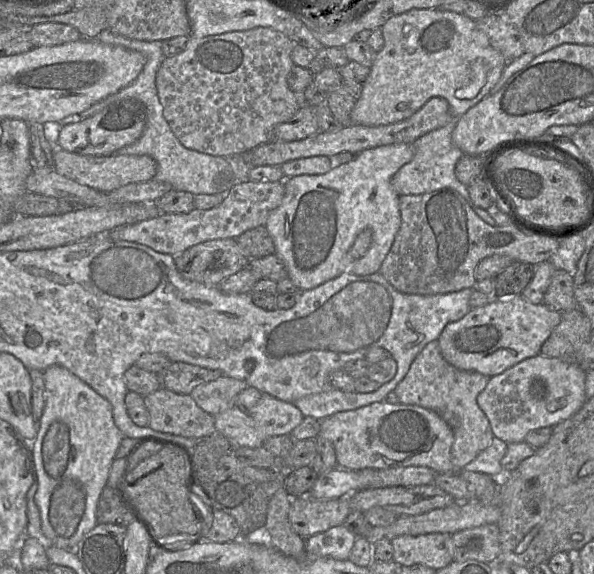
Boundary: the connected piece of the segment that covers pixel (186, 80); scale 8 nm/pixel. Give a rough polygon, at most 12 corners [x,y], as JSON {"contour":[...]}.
{"contour":[[267,27],[203,38],[156,75],[188,149],[243,154],[302,106],[298,44]]}

